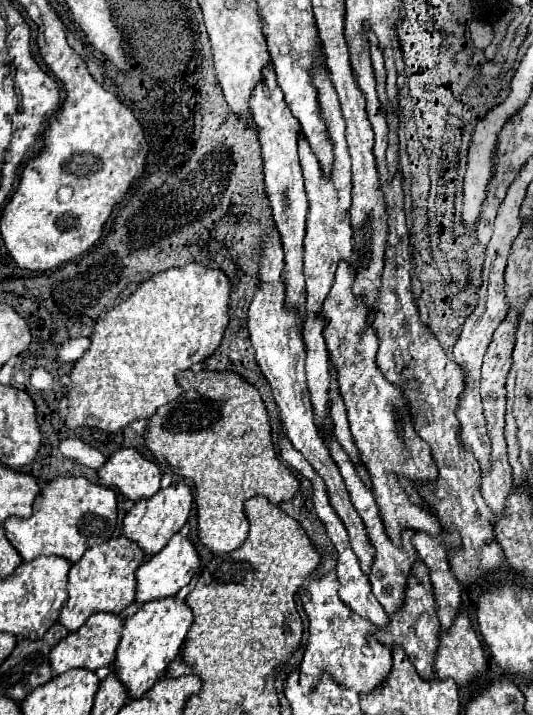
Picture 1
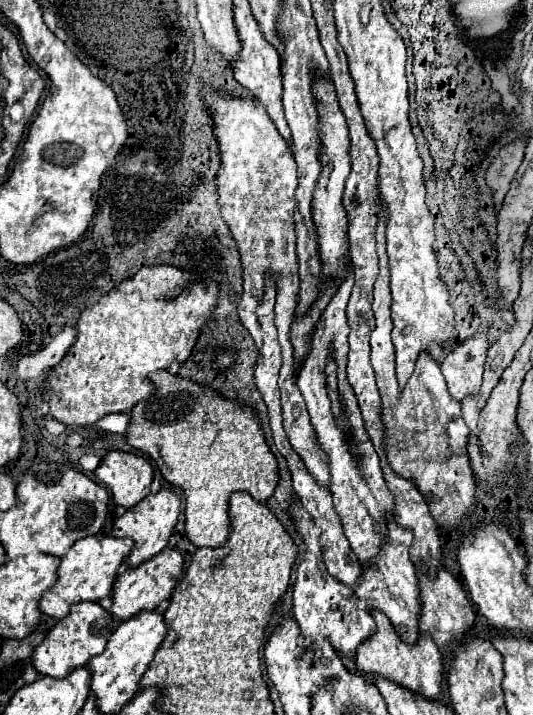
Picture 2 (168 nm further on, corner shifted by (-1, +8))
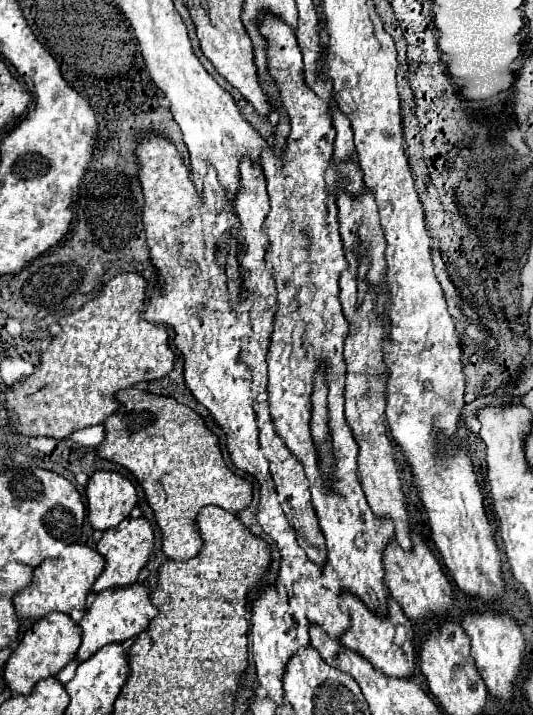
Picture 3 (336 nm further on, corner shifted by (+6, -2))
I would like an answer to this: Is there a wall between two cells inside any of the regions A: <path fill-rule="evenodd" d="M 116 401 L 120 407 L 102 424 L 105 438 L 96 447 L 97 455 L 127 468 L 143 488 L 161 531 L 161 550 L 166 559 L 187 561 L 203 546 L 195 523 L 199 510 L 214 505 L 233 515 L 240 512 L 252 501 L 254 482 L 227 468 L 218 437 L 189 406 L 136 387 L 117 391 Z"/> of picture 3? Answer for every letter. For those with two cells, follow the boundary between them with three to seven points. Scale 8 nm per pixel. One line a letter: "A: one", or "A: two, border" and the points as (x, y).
A: one

